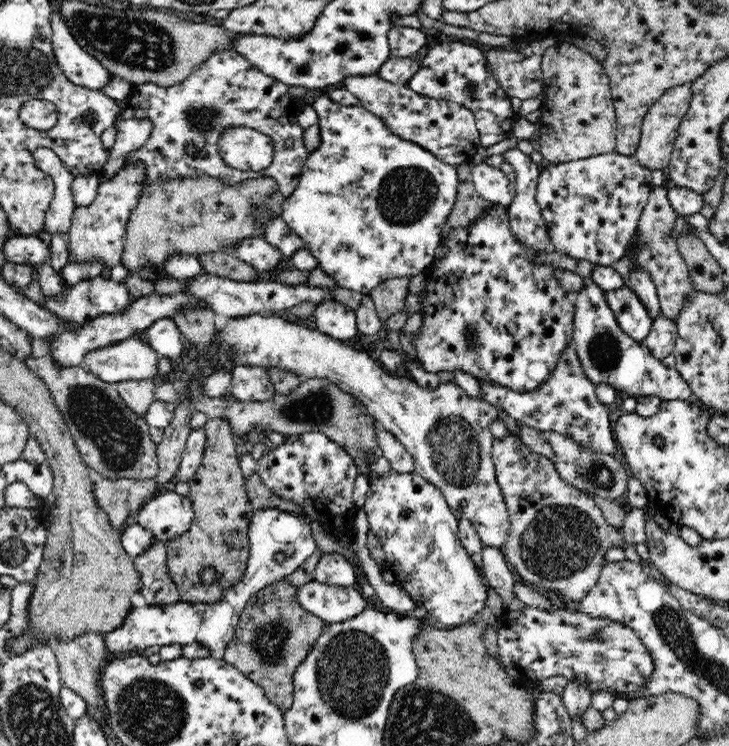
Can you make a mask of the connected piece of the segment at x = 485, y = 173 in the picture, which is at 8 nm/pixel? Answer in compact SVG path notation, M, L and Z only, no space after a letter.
M476 161L473 163L471 180L478 195L492 204L508 207L515 199L515 182L510 181L499 167Z

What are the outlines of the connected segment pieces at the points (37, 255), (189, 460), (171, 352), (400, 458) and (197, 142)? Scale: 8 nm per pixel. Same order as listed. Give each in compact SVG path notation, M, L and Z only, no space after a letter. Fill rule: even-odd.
M34 234L12 236L4 242L2 253L6 264L46 264L52 256L51 245L38 238Z
M206 428L201 430L191 430L191 436L187 439L185 450L182 453L182 458L178 470L174 476L174 480L170 482L170 487L173 484L189 482L202 465L204 458L203 454L206 450Z
M161 318L147 328L150 347L158 353L158 356L171 359L180 356L184 350L184 338L178 325L169 318Z
M380 425L375 427L375 432L377 432L380 453L390 462L391 469L401 474L414 472L415 461L406 448Z
M235 50L217 51L210 56L199 68L190 73L186 80L169 87L161 87L152 82L144 84L131 83L132 92L127 100L121 103L120 118L141 119L148 118L152 121L152 134L150 138L136 151L129 152L126 155L125 162L143 162L146 166L146 176L143 188L148 188L150 182L162 182L170 178L194 178L200 174L207 174L212 178L221 180L224 184L238 184L244 180L259 179L262 176L272 176L279 186L282 194L288 195L293 192L299 182L299 176L302 174L304 160L308 158L308 151L304 147L304 129L299 123L298 114L302 112L304 103L290 95L289 86L282 81L258 71L244 56L241 56ZM230 126L245 126L253 128L266 136L269 136L274 143L274 158L272 164L264 170L258 172L241 171L226 164L220 155L218 149L218 140L224 134L226 128ZM292 138L293 145L290 148L284 147L284 141ZM184 146L195 146L204 156L187 154Z

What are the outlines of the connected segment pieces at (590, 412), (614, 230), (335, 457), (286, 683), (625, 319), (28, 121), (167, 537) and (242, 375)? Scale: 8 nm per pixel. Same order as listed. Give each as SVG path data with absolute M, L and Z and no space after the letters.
M572 344L562 350L552 376L534 392L516 392L511 388L480 380L481 399L502 409L509 417L538 432L556 432L570 437L582 449L609 454L624 463L622 450L610 428L610 412L598 401L595 390L596 385L586 376Z
M614 150L567 163L545 163L540 171L535 200L551 236L552 249L578 260L589 260L595 265L610 267L627 254L653 188L652 171L649 168L642 166L635 155L626 156Z
M308 432L288 436L284 444L264 451L257 463L258 477L269 492L297 504L309 522L318 523L340 547L356 554L354 516L358 506L352 492L360 468L344 449L322 433Z
M286 577L279 582L272 583L258 590L247 602L241 612L241 620L234 632L234 638L223 652L223 659L242 672L249 680L262 687L266 696L282 712L290 708L293 703L293 676L298 665L306 658L316 639L321 635L326 623L315 614L308 612L297 601L298 589L288 583Z
M624 286L605 291L605 297L620 328L636 342L643 342L650 332L653 320L637 294L630 287Z
M30 99L21 104L19 117L26 126L38 131L47 131L58 122L58 107L42 99Z
M166 488L144 503L133 521L165 543L185 534L193 518L191 500L171 488Z
M234 365L231 396L242 402L266 401L276 396L274 385L265 367Z

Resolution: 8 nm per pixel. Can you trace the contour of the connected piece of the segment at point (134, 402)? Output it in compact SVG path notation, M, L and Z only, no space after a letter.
M152 378L124 380L124 382L116 382L114 385L130 411L140 417L145 417L155 401L156 385L152 382Z

